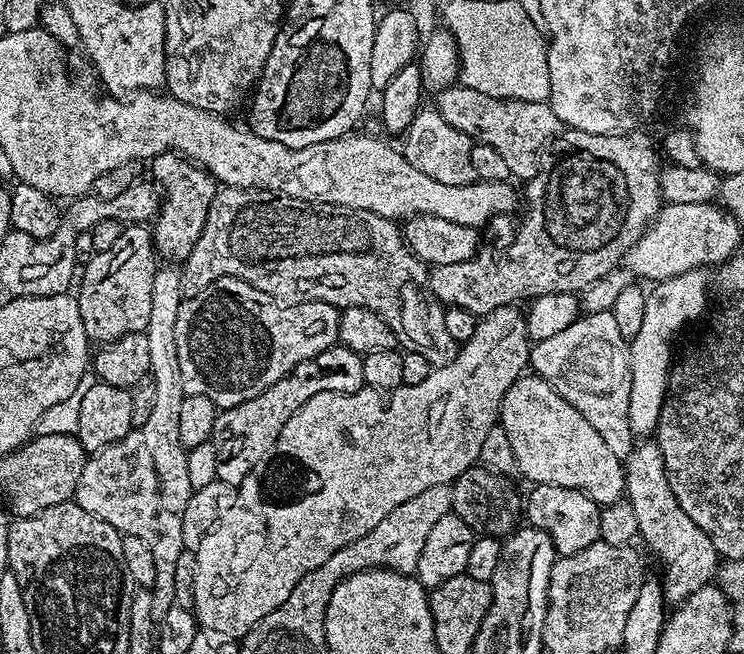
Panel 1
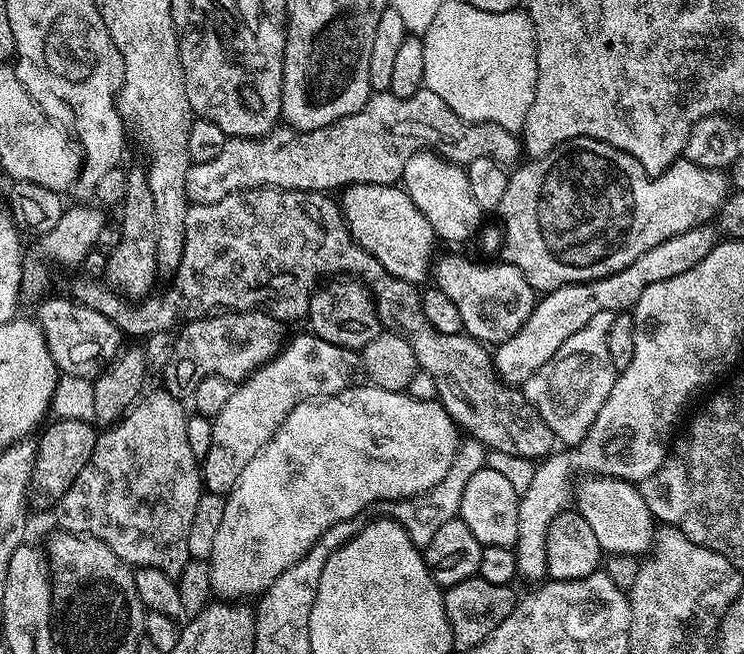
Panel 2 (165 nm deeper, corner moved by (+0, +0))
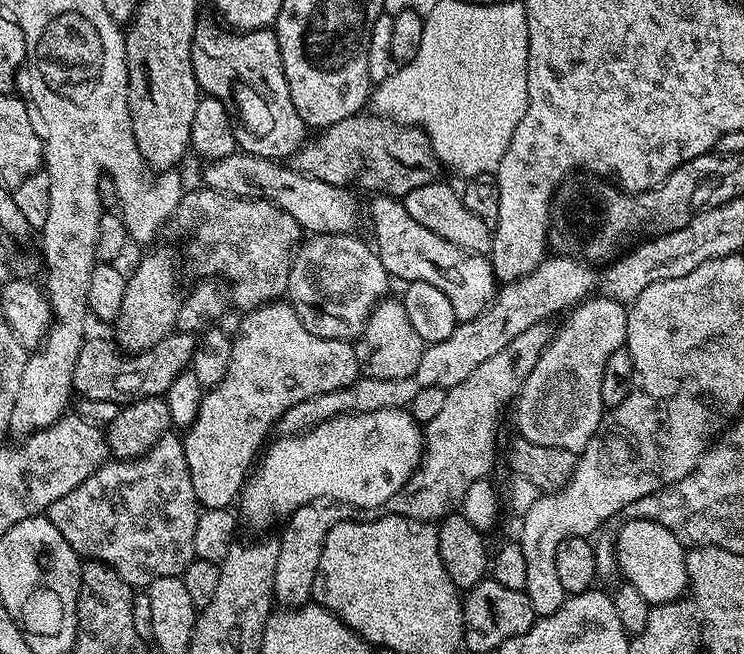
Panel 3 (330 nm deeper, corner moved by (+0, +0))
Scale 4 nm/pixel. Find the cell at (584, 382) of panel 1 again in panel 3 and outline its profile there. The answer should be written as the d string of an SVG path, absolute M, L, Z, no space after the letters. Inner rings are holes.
M596 294L587 300L581 300L563 319L564 325L555 329L552 341L520 387L520 394L514 401L516 428L520 431L517 433L530 442L579 454L590 442L592 435L600 429L600 421L606 415L602 402L602 370L606 370L610 354L625 347L628 338L628 308L617 300L611 300L609 296Z

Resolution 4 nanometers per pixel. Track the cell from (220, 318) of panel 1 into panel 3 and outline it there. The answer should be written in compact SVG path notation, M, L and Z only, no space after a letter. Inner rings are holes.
M173 331L171 336L162 338L162 342L158 342L153 348L125 355L111 339L85 339L78 354L78 362L74 366L73 393L77 397L85 396L88 400L101 400L104 404L116 404L115 406L163 397L174 378L178 378L178 374L191 365L196 342L197 337L191 332Z

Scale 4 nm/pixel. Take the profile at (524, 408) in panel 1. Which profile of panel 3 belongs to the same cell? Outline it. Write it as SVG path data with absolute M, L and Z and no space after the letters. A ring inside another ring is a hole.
M635 518L625 519L620 533L614 536L614 547L616 550L616 567L619 575L627 584L634 586L642 598L646 598L649 606L658 604L669 604L672 600L681 599L688 590L688 575L686 574L686 548L666 526L662 526L653 520L638 520Z

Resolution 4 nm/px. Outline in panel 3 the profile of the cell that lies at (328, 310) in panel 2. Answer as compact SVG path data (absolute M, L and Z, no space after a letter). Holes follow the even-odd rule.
M347 232L312 234L292 257L286 300L298 318L302 318L302 326L306 326L310 334L318 334L318 338L355 341L376 303L389 295L390 277L386 266L382 266L375 247L367 239L358 237Z

